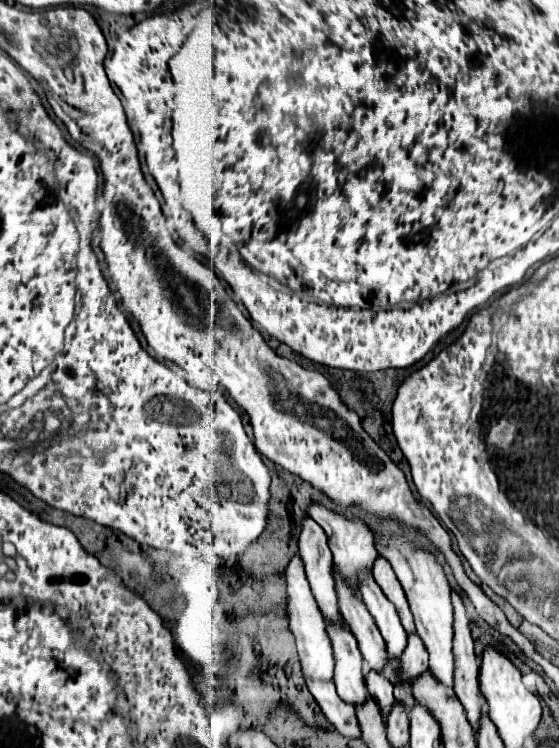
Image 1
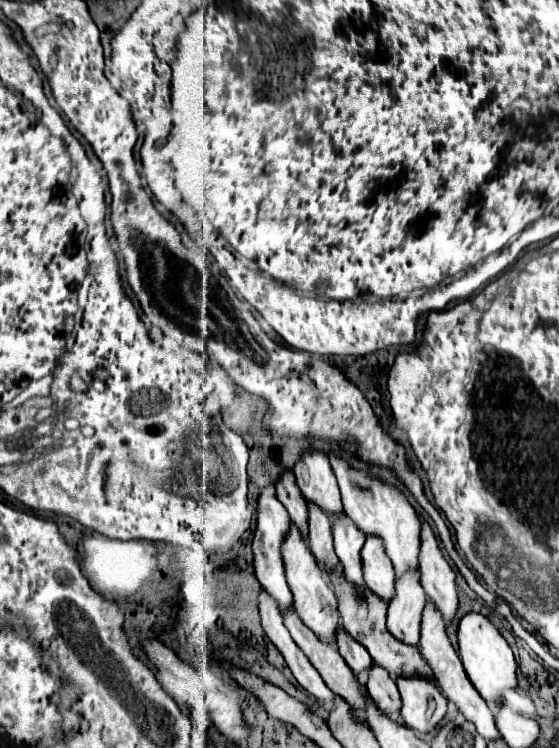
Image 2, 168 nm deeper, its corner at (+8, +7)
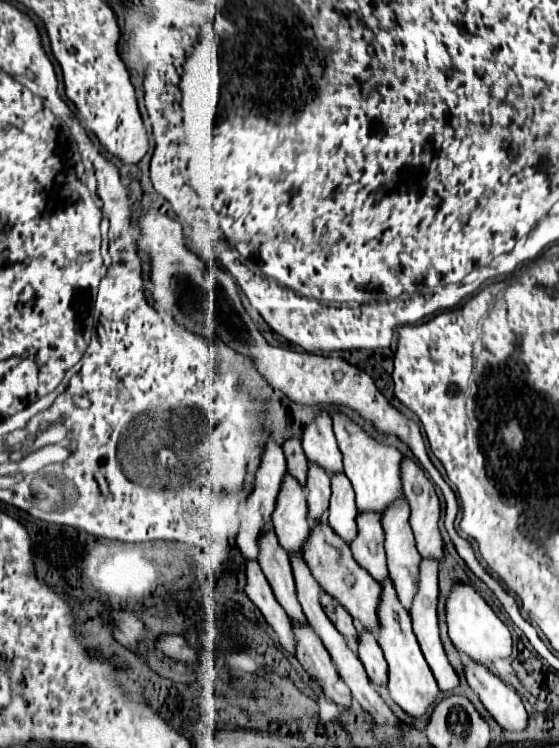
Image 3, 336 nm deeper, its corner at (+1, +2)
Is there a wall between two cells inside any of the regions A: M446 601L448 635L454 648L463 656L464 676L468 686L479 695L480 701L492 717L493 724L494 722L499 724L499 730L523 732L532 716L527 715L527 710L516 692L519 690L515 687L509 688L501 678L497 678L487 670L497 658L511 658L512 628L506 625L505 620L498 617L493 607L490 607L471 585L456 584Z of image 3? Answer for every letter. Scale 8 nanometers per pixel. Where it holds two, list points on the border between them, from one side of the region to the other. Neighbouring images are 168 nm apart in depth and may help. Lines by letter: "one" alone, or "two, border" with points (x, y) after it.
A: two, border (463, 658), (465, 657), (486, 668)

